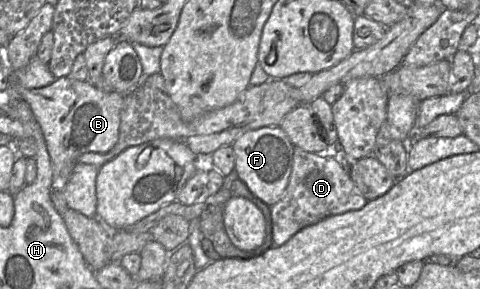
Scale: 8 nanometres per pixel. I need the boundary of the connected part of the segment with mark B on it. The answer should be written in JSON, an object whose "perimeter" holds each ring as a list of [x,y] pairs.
{"perimeter":[[[66,76],[57,78],[46,87],[19,88],[17,94],[30,105],[41,127],[58,185],[67,182],[79,156],[88,152],[106,153],[118,140],[125,95],[117,91],[106,93],[88,80],[79,81]]]}

